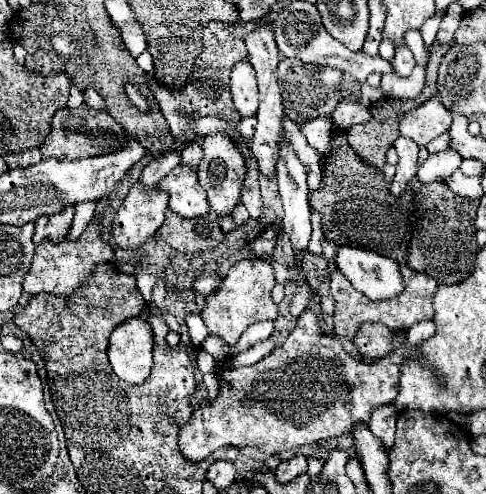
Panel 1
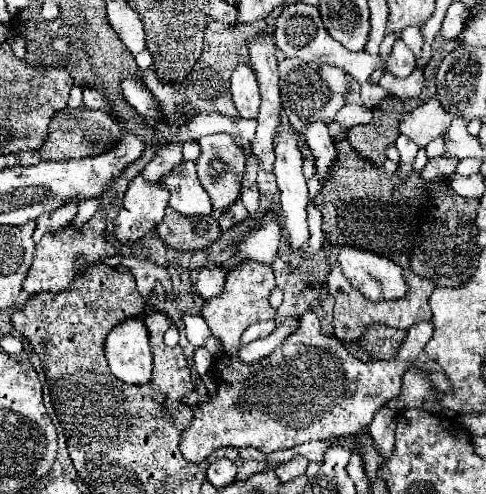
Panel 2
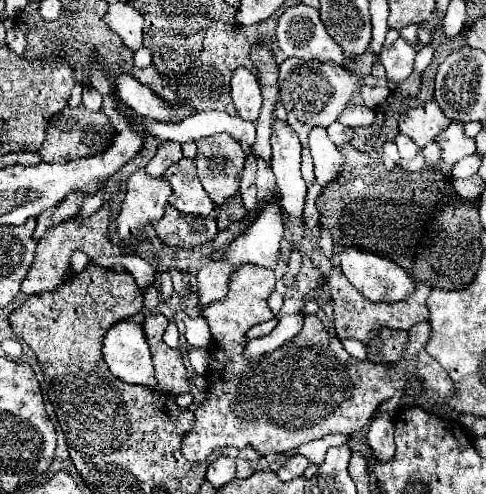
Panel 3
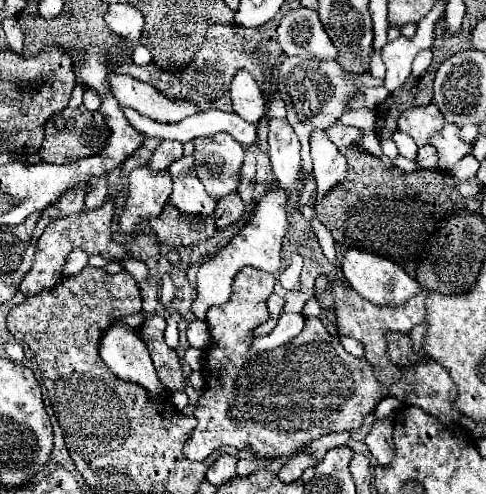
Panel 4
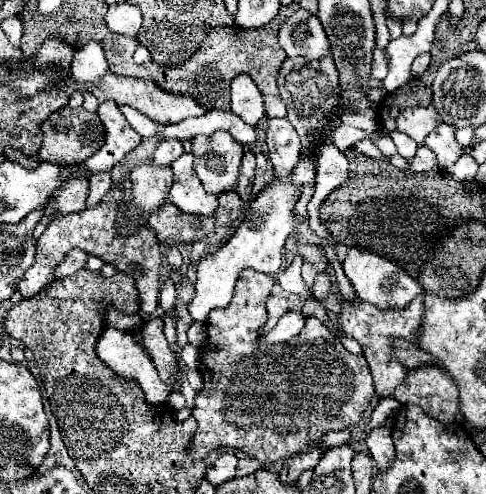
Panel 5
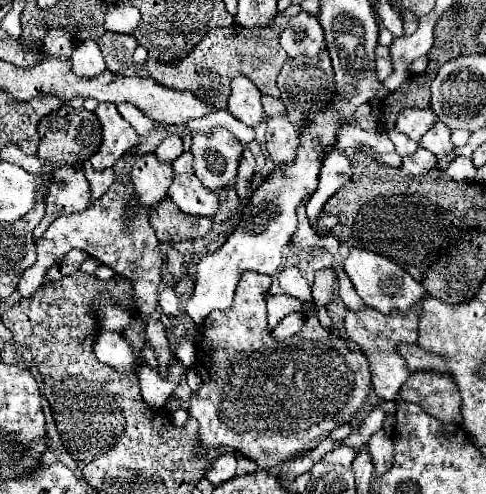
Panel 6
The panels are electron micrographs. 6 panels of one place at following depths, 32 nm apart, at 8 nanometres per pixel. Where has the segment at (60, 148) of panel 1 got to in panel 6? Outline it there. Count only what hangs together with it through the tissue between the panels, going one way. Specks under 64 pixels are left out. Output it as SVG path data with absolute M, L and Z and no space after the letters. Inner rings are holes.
M64 104L58 110L44 116L38 122L38 136L40 136L38 156L42 160L52 162L52 166L64 166L64 164L82 166L100 148L100 140L102 140L100 122L96 120L96 114L84 108L76 110L70 104Z

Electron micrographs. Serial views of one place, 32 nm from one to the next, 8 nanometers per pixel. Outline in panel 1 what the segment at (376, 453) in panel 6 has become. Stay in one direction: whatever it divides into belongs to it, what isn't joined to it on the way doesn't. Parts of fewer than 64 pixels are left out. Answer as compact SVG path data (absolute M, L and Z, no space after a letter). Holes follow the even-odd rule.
M384 404L384 406L376 408L376 412L372 412L372 420L368 424L370 432L382 442L382 448L386 452L390 452L390 448L394 444L396 416L398 416L398 410L392 404Z

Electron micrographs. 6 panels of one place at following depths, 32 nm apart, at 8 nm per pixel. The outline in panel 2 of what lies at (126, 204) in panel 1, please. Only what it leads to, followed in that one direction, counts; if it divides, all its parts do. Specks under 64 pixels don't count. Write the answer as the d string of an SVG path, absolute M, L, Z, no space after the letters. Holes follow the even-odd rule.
M142 172L130 180L122 208L114 220L114 236L124 246L138 244L144 234L164 218L170 190L160 182L148 182Z

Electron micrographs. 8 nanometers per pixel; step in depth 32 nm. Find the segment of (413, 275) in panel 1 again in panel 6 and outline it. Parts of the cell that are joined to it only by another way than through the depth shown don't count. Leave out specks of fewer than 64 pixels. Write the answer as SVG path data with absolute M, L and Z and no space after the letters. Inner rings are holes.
M366 306L360 312L348 310L348 314L346 314L346 320L344 320L346 336L350 340L354 340L360 346L360 350L364 350L364 354L370 354L366 358L370 360L372 384L374 384L376 396L380 400L394 400L410 376L410 370L408 370L406 362L402 360L402 356L394 356L394 352L396 352L396 346L402 342L416 344L420 312L422 312L422 308L414 306L412 312L408 312L404 316L380 316L380 312L374 312L374 308Z

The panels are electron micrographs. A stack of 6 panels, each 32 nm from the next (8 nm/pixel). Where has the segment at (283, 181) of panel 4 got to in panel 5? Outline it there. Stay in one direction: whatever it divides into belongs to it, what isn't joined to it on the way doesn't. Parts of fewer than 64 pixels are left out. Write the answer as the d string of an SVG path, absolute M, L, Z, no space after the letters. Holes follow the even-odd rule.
M286 118L268 120L266 146L268 146L268 158L274 164L274 172L282 180L288 180L292 168L296 166L302 146L300 146L300 136Z

